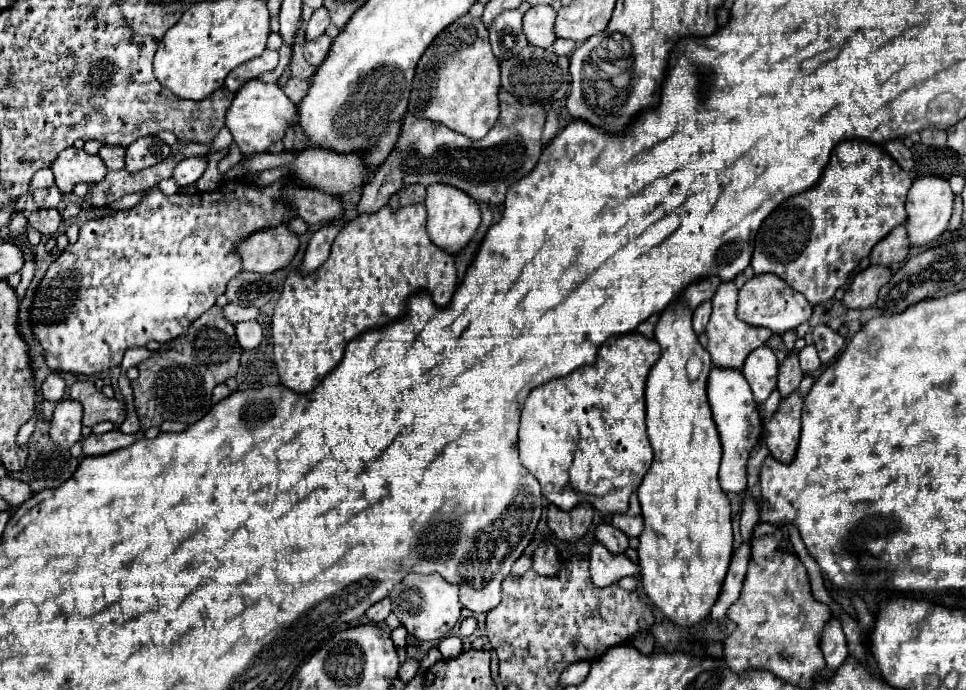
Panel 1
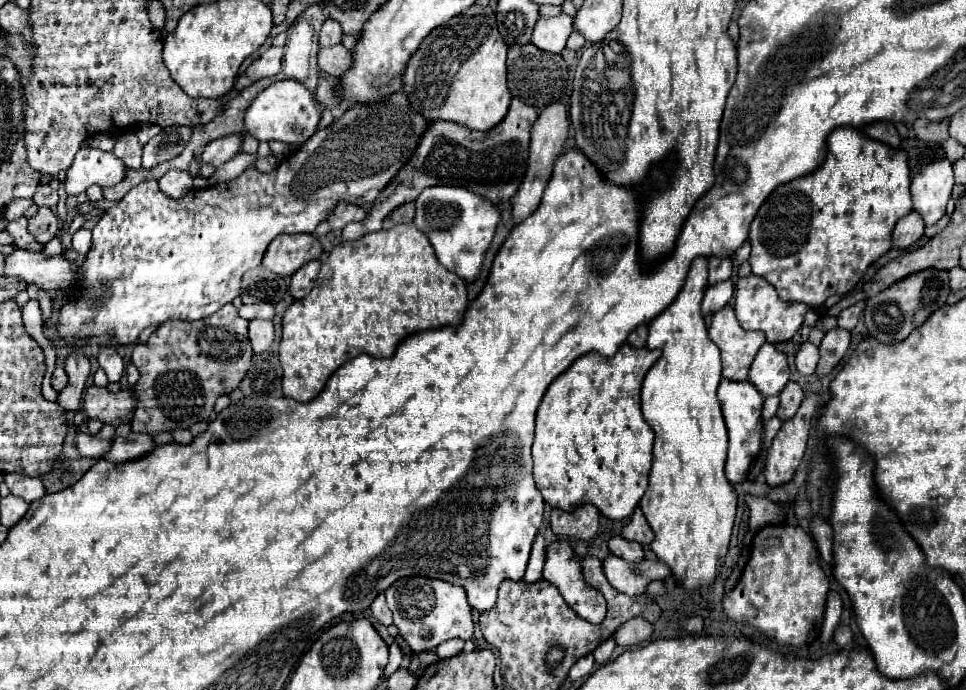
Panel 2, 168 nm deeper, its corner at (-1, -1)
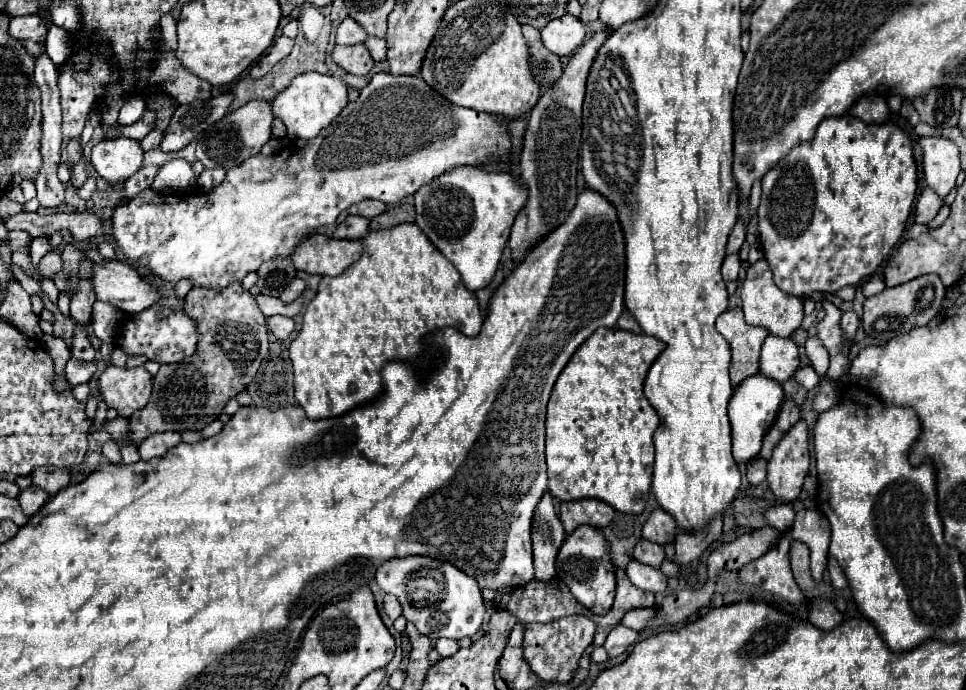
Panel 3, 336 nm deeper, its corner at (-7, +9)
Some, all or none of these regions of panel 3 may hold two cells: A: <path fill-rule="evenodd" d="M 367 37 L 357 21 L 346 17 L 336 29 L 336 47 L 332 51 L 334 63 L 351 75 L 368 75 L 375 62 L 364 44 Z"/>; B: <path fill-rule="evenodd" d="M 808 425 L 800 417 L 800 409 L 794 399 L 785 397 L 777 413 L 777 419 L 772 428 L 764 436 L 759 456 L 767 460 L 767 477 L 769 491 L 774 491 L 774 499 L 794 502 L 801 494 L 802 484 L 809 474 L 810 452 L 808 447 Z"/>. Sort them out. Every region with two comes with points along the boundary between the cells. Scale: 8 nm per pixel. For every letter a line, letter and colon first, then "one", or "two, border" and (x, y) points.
A: two, border (363, 43), (349, 44), (336, 44)
B: two, border (800, 419), (779, 439), (773, 447), (769, 460)

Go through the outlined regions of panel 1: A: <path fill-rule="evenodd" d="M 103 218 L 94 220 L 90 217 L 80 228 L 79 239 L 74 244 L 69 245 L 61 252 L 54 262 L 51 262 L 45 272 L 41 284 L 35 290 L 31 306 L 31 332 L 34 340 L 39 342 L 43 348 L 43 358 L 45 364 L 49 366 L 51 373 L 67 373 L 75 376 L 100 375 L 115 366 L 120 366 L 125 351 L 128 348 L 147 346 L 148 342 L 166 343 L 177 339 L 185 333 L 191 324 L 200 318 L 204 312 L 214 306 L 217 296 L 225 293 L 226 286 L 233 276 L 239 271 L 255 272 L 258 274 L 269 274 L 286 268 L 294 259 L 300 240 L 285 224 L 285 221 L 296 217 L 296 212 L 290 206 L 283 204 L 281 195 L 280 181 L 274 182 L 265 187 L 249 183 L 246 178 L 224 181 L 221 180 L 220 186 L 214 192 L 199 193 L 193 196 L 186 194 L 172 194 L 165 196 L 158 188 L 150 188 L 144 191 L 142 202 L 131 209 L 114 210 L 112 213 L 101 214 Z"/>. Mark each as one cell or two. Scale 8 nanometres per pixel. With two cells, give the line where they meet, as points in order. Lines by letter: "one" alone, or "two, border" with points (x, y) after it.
A: two, border (284, 222), (251, 232), (236, 245), (234, 250), (240, 260), (242, 270)

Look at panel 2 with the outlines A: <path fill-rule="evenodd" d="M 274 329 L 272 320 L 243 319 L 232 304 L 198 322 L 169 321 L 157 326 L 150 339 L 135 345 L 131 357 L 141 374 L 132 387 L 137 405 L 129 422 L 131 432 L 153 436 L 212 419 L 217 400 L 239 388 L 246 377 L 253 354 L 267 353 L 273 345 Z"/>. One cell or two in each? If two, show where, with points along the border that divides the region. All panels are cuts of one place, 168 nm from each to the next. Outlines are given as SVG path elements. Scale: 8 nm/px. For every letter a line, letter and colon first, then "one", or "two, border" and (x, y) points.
A: two, border (249, 322), (248, 337), (253, 353)

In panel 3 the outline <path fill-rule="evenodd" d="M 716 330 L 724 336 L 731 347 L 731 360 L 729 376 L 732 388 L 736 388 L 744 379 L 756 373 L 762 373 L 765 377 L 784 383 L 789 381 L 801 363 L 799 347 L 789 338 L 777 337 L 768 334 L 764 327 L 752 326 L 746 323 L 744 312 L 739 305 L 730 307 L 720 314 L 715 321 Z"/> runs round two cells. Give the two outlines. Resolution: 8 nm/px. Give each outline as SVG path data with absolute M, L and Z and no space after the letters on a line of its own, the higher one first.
M740 304L720 314L715 326L730 344L729 376L732 388L736 388L744 379L759 372L761 347L769 335L768 330L746 323Z
M769 334L761 347L759 373L782 384L799 368L799 356L799 347L792 339Z

